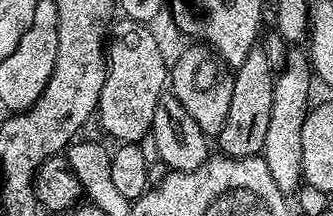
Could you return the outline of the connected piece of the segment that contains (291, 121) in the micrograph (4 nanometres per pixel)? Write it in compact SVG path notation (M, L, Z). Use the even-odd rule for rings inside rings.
M299 44L288 45L285 68L278 71L275 78L271 116L269 116L269 126L267 126L267 134L265 134L261 151L261 157L265 160L270 175L273 176L273 182L277 184L277 188L285 196L294 195L304 181L301 132L309 111L311 78L313 82L313 71L308 51Z

